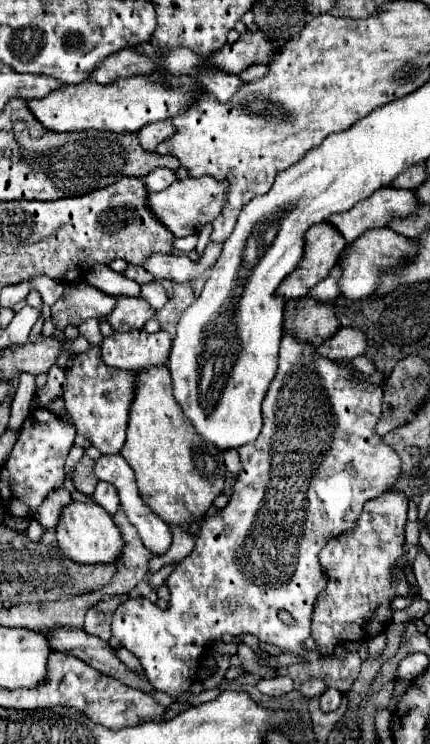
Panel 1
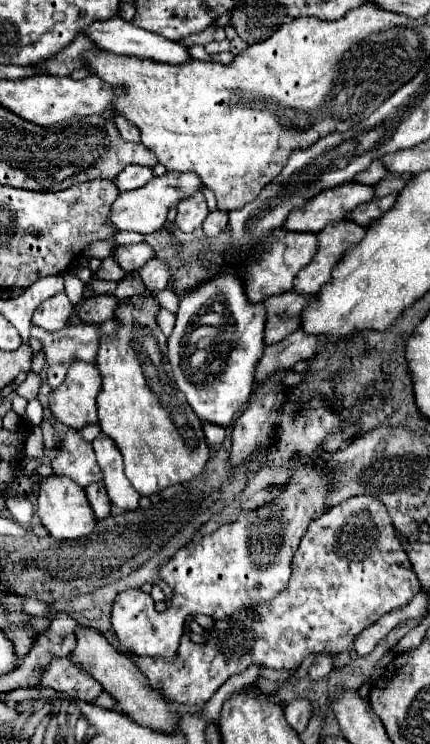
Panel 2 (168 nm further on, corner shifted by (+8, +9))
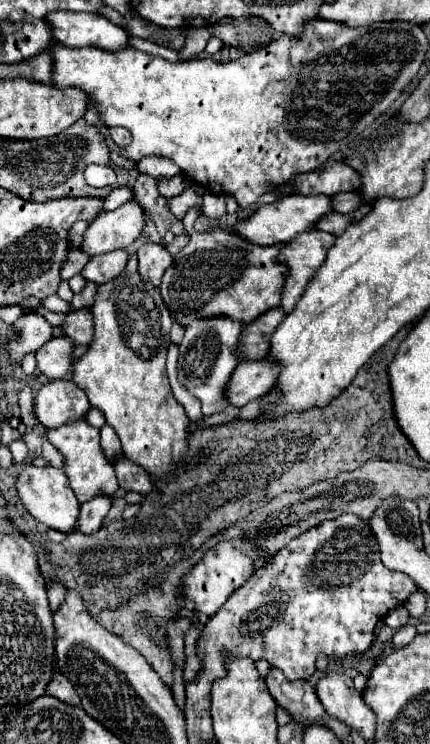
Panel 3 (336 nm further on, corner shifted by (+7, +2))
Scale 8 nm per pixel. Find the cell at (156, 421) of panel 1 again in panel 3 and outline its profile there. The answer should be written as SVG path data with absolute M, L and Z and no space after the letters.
M121 274L119 278L99 286L99 294L95 298L95 304L91 306L91 314L95 320L95 338L89 346L89 352L79 358L73 382L87 390L91 404L103 412L107 424L117 432L125 458L141 466L151 476L169 478L185 462L191 436L189 418L185 414L185 408L175 400L165 370L169 330L173 324L171 314L161 300L159 290L143 282L139 274L133 274L131 278Z

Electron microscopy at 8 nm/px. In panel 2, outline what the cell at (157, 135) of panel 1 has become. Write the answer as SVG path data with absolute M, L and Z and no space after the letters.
M116 115L112 121L114 121L114 125L118 125L118 129L120 129L118 133L120 133L122 139L126 139L126 141L140 141L140 131L138 131L138 127L134 123L130 123L128 119L124 119L120 115Z

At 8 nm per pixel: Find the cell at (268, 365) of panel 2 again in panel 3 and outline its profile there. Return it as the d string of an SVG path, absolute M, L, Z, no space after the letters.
M245 360L241 366L235 368L235 374L231 378L231 386L227 388L227 398L231 398L233 406L245 406L247 402L267 394L277 378L279 378L281 366L279 362L267 362L265 360Z

